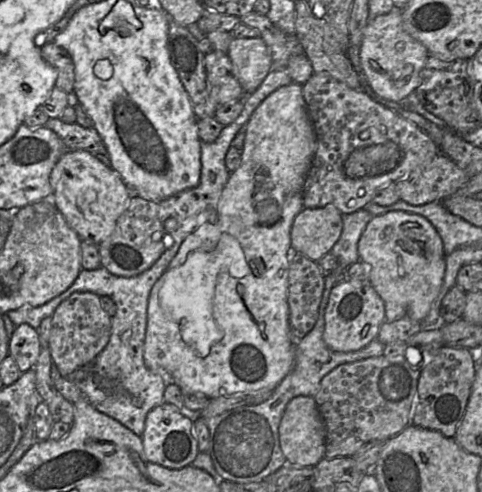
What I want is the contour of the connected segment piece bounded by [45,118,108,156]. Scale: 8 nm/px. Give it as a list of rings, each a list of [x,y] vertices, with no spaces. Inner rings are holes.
[[[49,118],[45,127],[52,130],[68,150],[81,149],[92,155],[107,156],[107,149],[95,128],[84,128],[77,123],[67,124],[60,118]]]

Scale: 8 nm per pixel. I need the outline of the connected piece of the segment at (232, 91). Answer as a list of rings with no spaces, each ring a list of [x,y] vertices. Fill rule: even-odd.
[[[213,51],[204,55],[203,62],[211,97],[218,105],[245,98],[246,94],[234,74],[228,54]]]

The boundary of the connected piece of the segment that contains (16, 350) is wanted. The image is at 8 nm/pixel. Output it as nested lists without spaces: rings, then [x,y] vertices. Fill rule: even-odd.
[[[25,323],[16,326],[9,339],[8,351],[21,373],[33,369],[41,351],[38,329]]]

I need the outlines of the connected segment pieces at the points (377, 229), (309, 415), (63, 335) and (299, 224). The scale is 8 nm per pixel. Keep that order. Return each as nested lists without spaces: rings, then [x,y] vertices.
[[[391,211],[374,216],[358,242],[359,260],[369,270],[369,283],[385,304],[385,321],[408,318],[421,322],[439,295],[445,275],[441,237],[423,216]]]
[[[298,396],[287,404],[279,425],[279,441],[287,465],[314,467],[325,457],[325,425],[313,397]]]
[[[75,292],[62,301],[53,313],[48,341],[53,365],[60,375],[72,379],[78,369],[92,363],[108,344],[111,330],[112,317],[104,310],[99,295]]]
[[[333,207],[303,208],[291,228],[292,252],[317,262],[340,238],[343,214]]]

